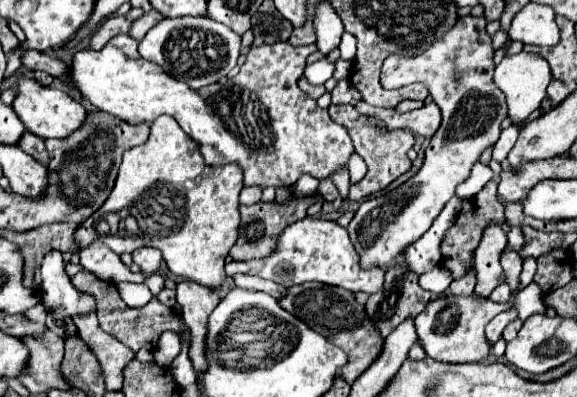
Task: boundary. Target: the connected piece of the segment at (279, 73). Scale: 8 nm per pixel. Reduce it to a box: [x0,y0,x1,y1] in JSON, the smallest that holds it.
[69,34,353,188]

